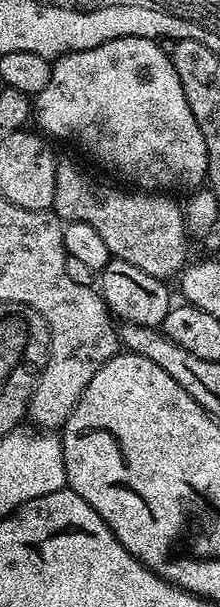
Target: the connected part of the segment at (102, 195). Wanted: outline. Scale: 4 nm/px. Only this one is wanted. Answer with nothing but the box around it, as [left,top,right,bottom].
[52,161,187,280]

